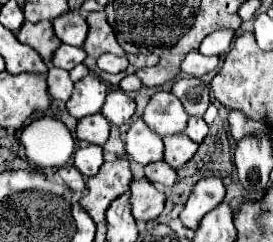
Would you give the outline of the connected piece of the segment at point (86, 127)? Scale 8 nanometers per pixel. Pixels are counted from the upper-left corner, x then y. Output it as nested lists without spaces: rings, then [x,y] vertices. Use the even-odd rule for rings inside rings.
[[[101,113],[79,119],[79,123],[77,123],[77,139],[79,141],[103,145],[107,141],[107,137],[109,137],[109,123]]]

